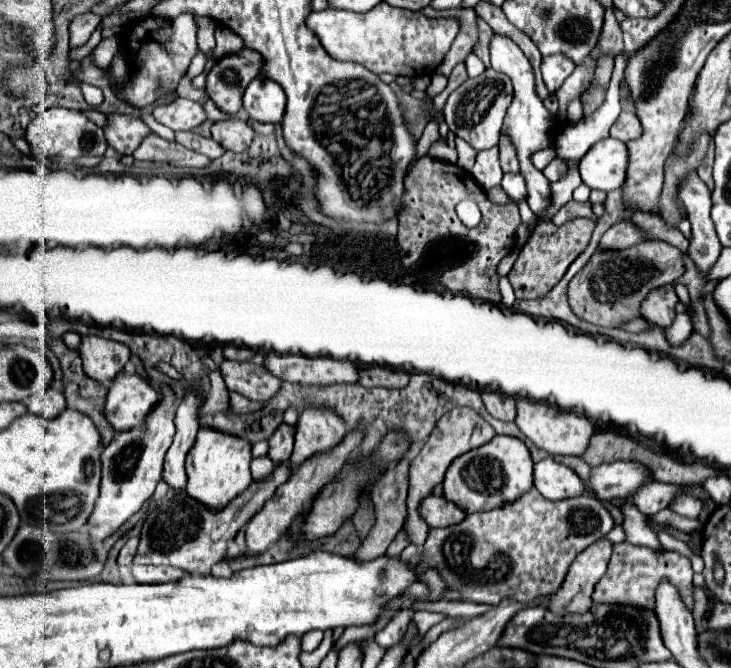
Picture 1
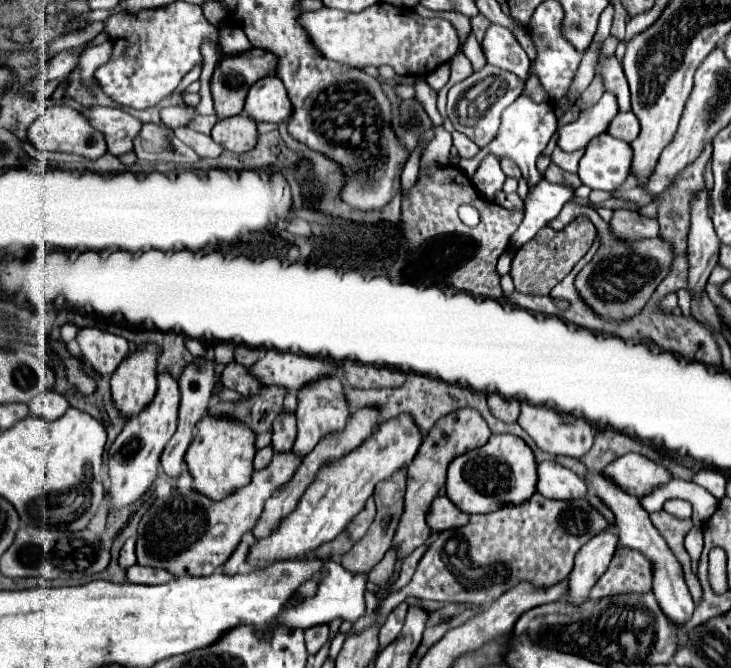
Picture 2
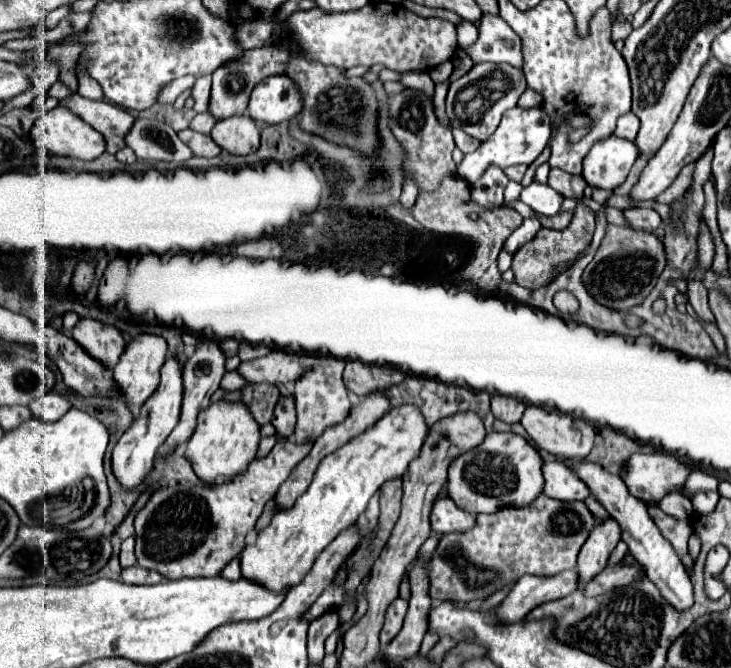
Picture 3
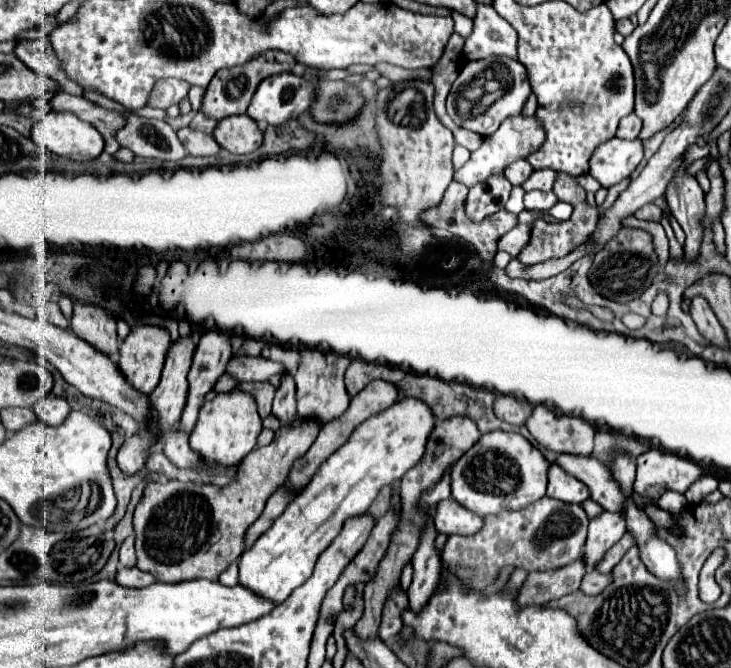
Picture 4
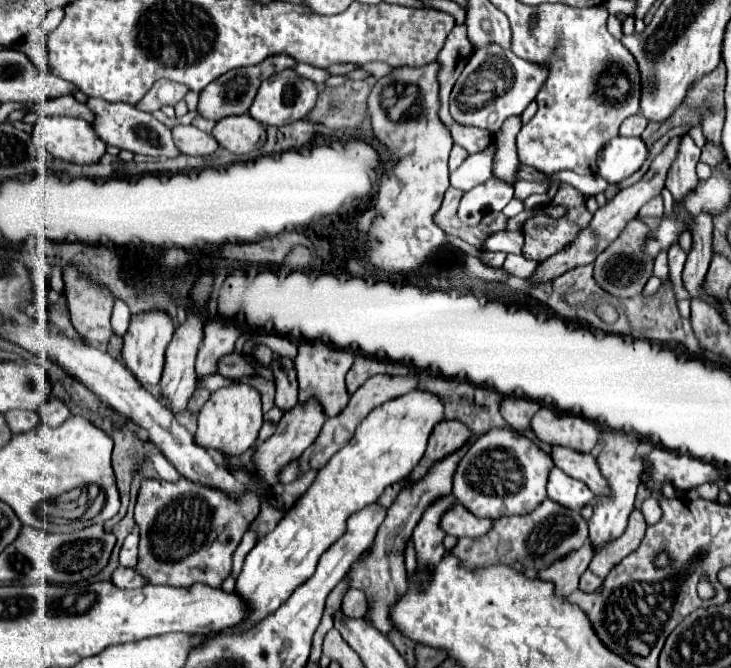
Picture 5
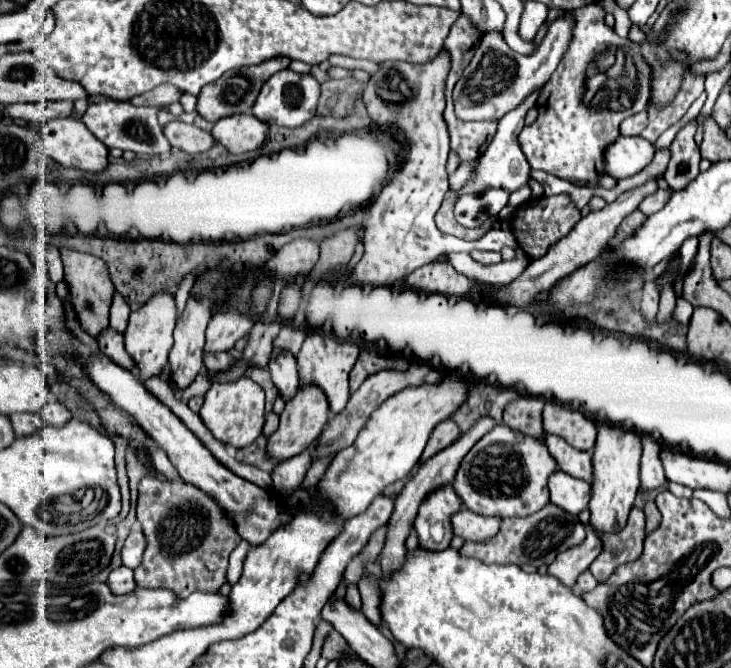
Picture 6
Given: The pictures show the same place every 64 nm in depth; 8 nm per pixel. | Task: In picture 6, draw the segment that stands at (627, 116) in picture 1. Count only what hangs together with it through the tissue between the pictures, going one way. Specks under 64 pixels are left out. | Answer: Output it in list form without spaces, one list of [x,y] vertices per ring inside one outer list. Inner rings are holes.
[[[640,112],[636,116],[626,118],[620,124],[620,134],[622,136],[638,136],[646,126],[648,126],[648,112]]]

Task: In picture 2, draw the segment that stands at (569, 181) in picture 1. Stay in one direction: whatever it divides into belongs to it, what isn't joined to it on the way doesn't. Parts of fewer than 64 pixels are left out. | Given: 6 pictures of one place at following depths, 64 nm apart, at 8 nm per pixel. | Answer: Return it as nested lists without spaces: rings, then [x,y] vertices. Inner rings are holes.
[[[540,180],[536,186],[532,186],[526,194],[526,212],[520,228],[510,240],[510,246],[516,250],[524,246],[528,240],[534,238],[534,234],[546,226],[548,220],[556,218],[562,210],[562,206],[572,198],[572,192],[564,186],[550,184],[546,180]]]

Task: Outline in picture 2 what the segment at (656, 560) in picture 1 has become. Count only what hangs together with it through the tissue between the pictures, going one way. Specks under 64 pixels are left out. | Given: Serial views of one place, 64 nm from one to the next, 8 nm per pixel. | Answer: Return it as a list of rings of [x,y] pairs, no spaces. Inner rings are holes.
[[[626,546],[618,548],[608,570],[592,586],[590,598],[600,600],[618,592],[648,592],[652,588],[652,566],[640,554]]]

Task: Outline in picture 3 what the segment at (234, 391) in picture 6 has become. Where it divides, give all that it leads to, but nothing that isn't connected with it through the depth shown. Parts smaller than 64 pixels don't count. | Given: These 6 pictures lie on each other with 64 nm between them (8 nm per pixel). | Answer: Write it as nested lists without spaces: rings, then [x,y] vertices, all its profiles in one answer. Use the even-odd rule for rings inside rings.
[[[222,398],[200,412],[198,426],[186,444],[186,458],[192,462],[198,478],[204,484],[212,486],[216,484],[218,476],[226,476],[228,480],[238,476],[248,466],[248,460],[256,456],[258,442],[260,426],[256,424],[256,420],[252,420],[252,412],[248,412],[248,408],[240,404],[240,400],[230,402]]]

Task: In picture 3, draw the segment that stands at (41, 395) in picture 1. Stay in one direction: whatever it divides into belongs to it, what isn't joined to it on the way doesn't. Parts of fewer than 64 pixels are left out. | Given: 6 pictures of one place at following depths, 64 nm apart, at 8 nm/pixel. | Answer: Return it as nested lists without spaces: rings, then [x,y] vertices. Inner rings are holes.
[[[50,390],[44,396],[40,396],[38,400],[34,400],[30,408],[36,418],[40,418],[44,422],[56,422],[70,410],[70,402],[64,396],[60,396],[58,392]]]

